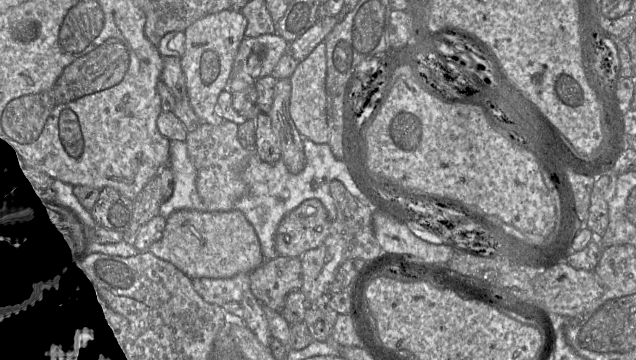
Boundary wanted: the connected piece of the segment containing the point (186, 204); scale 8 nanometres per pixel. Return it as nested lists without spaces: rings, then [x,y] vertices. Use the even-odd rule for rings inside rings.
[[[185,141],[170,142],[169,166],[174,175],[174,190],[169,200],[159,208],[159,216],[167,218],[178,210],[207,211],[197,191],[197,170],[188,155]]]

